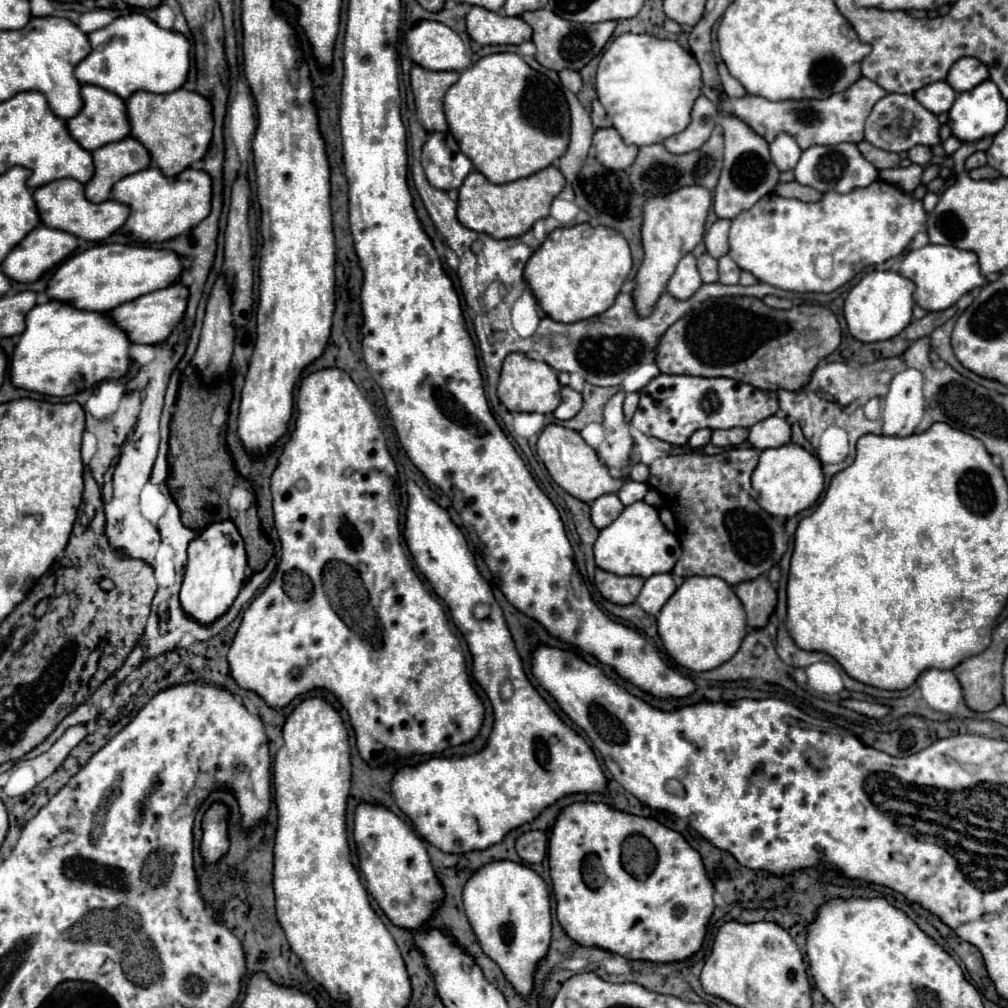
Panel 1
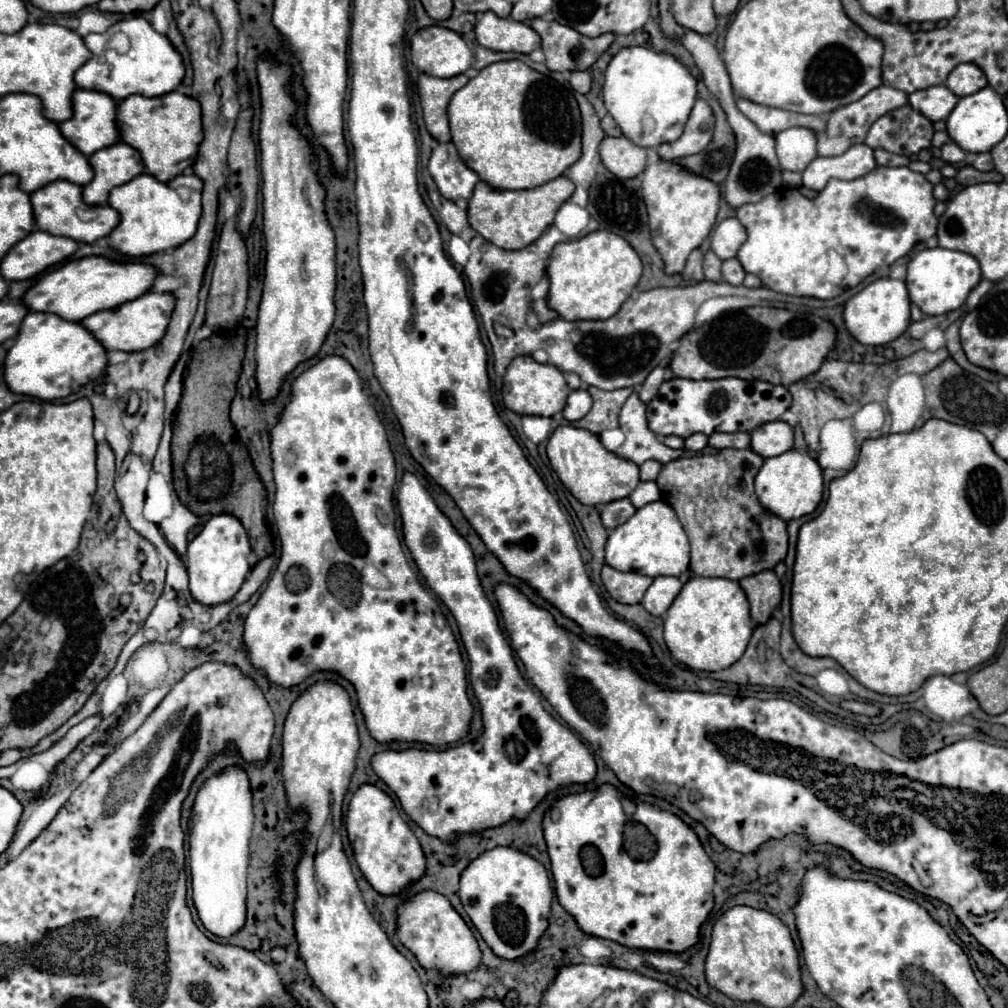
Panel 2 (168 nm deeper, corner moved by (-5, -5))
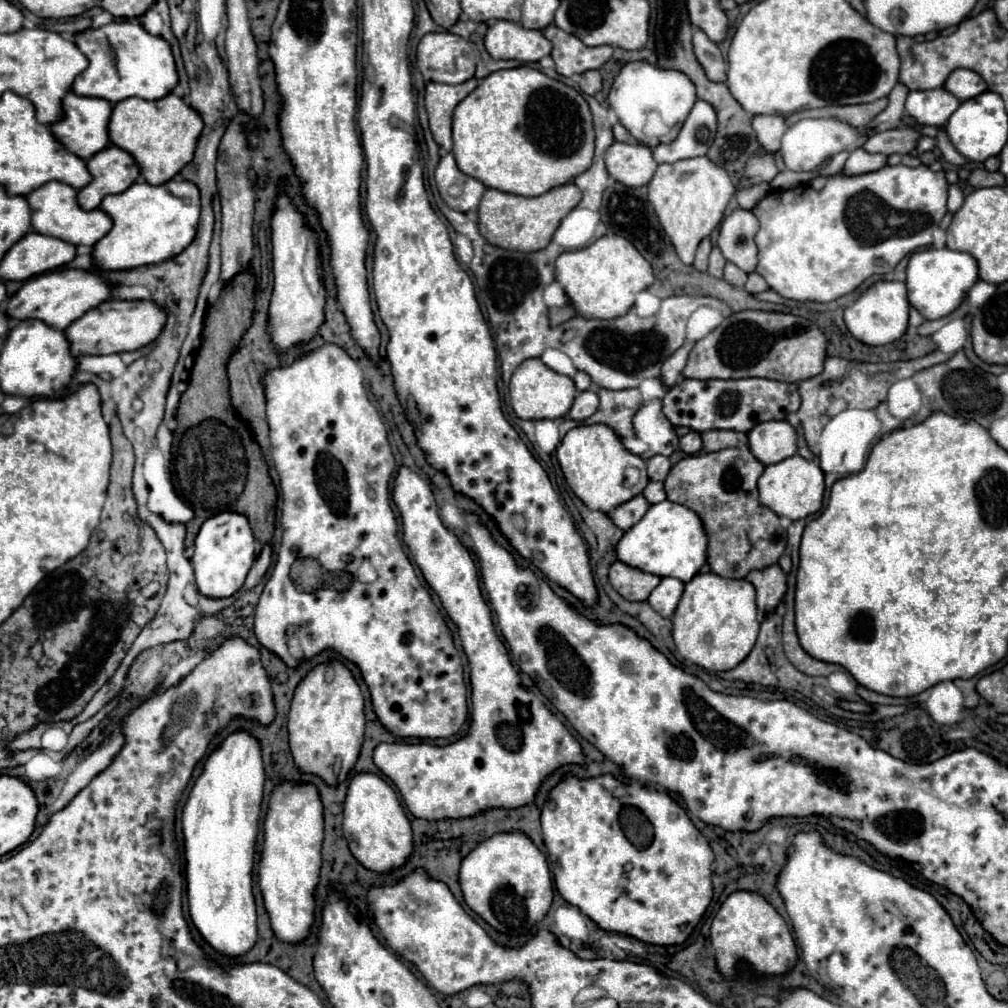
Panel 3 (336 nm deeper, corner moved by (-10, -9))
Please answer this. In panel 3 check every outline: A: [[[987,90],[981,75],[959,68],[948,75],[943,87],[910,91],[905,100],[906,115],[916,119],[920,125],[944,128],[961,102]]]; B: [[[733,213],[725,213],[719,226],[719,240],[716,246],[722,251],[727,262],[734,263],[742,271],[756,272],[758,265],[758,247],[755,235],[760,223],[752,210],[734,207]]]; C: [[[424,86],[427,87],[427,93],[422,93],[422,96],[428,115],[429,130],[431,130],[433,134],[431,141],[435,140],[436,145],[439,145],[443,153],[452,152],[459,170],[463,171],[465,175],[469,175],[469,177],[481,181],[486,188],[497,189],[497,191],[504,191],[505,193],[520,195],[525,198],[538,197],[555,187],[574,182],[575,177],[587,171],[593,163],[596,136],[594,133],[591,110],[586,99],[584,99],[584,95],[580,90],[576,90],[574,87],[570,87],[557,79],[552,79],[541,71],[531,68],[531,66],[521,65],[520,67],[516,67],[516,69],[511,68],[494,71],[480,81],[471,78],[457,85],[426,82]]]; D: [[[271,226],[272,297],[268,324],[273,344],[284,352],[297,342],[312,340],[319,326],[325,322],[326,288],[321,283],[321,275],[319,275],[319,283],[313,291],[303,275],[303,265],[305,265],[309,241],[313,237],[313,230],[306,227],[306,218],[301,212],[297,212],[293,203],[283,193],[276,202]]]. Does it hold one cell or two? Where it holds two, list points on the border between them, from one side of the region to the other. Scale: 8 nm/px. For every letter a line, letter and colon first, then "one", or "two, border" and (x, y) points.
A: two, border (942, 88), (945, 88), (962, 101)
B: one
C: two, border (479, 81), (475, 88), (454, 107), (451, 116), (452, 151)
D: one

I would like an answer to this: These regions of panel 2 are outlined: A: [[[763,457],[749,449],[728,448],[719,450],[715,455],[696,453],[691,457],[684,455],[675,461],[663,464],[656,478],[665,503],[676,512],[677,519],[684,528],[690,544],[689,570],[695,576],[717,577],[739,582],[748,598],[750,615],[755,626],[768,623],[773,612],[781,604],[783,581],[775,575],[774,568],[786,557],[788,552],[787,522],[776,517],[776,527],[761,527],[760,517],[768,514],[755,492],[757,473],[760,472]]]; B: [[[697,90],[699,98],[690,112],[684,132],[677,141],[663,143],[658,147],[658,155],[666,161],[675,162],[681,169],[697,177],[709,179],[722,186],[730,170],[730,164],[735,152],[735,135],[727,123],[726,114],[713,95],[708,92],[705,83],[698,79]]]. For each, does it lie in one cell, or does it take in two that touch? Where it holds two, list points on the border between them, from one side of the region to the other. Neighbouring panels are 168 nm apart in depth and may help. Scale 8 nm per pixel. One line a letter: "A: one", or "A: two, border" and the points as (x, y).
A: two, border (773, 570), (762, 570), (738, 581)
B: two, border (699, 98), (703, 98), (713, 112), (711, 138), (699, 152), (674, 161)

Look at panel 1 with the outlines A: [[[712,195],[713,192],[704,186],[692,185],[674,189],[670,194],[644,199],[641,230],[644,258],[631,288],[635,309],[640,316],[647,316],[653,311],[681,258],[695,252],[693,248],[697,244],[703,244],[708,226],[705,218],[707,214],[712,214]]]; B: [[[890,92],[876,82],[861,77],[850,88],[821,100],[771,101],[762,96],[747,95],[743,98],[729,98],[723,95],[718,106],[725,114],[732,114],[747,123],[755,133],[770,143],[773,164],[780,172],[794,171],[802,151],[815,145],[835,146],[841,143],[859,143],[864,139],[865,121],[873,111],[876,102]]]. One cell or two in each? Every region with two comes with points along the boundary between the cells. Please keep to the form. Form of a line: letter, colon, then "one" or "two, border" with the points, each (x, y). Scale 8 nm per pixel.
A: one
B: two, border (770, 143), (780, 132), (785, 132), (796, 141), (802, 150)

